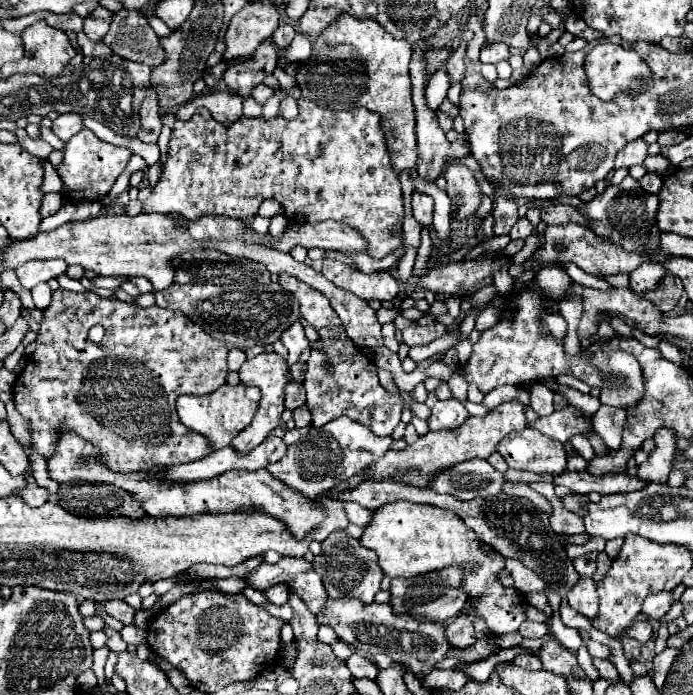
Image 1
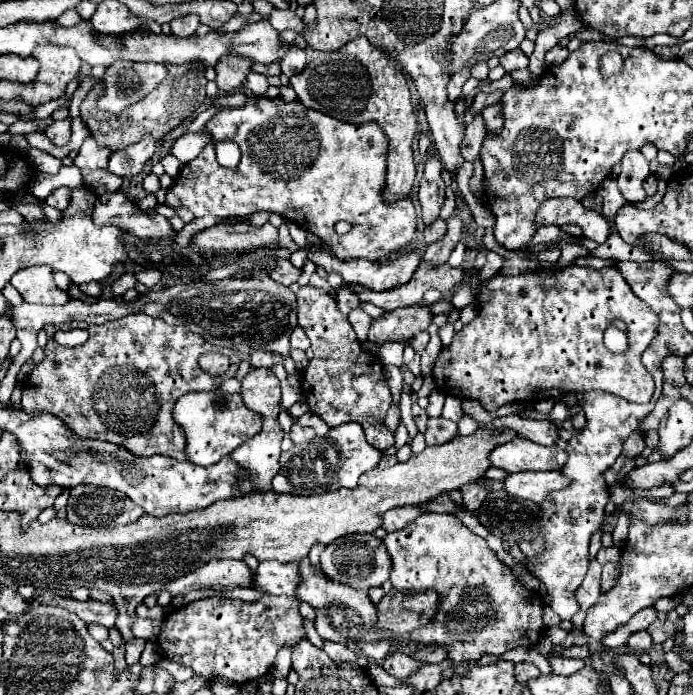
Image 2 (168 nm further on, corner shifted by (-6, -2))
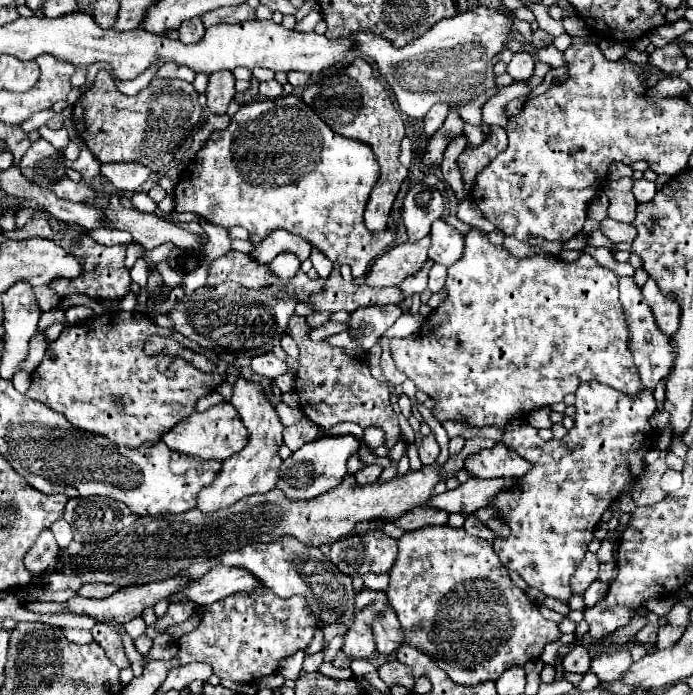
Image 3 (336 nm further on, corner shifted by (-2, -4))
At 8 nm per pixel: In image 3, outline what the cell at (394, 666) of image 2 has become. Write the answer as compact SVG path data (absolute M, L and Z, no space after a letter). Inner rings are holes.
M386 605L384 611L374 617L372 631L374 631L374 641L376 641L376 651L380 655L388 657L404 643L404 633L400 629L400 621L390 605Z

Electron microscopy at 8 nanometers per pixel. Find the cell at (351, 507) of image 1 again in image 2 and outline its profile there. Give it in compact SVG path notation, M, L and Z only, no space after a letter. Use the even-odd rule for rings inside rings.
M398 507L398 509L390 509L382 515L382 527L390 533L390 531L398 531L404 525L408 525L410 521L414 521L422 511L418 507Z

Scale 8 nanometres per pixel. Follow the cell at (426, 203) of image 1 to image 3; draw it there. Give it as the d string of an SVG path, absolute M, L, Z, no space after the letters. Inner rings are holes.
M442 219L434 221L430 237L432 237L430 259L434 263L450 267L450 265L454 265L462 257L462 251L464 251L462 235L454 227L444 223Z

